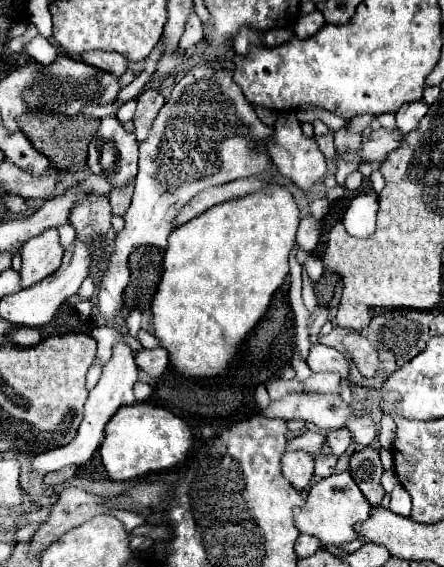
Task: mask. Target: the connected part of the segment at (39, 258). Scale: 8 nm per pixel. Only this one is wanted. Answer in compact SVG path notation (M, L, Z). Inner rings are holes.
M50 228L36 236L34 240L28 240L22 246L22 288L28 288L46 276L54 274L64 256L64 248L60 244L60 234L56 228Z

